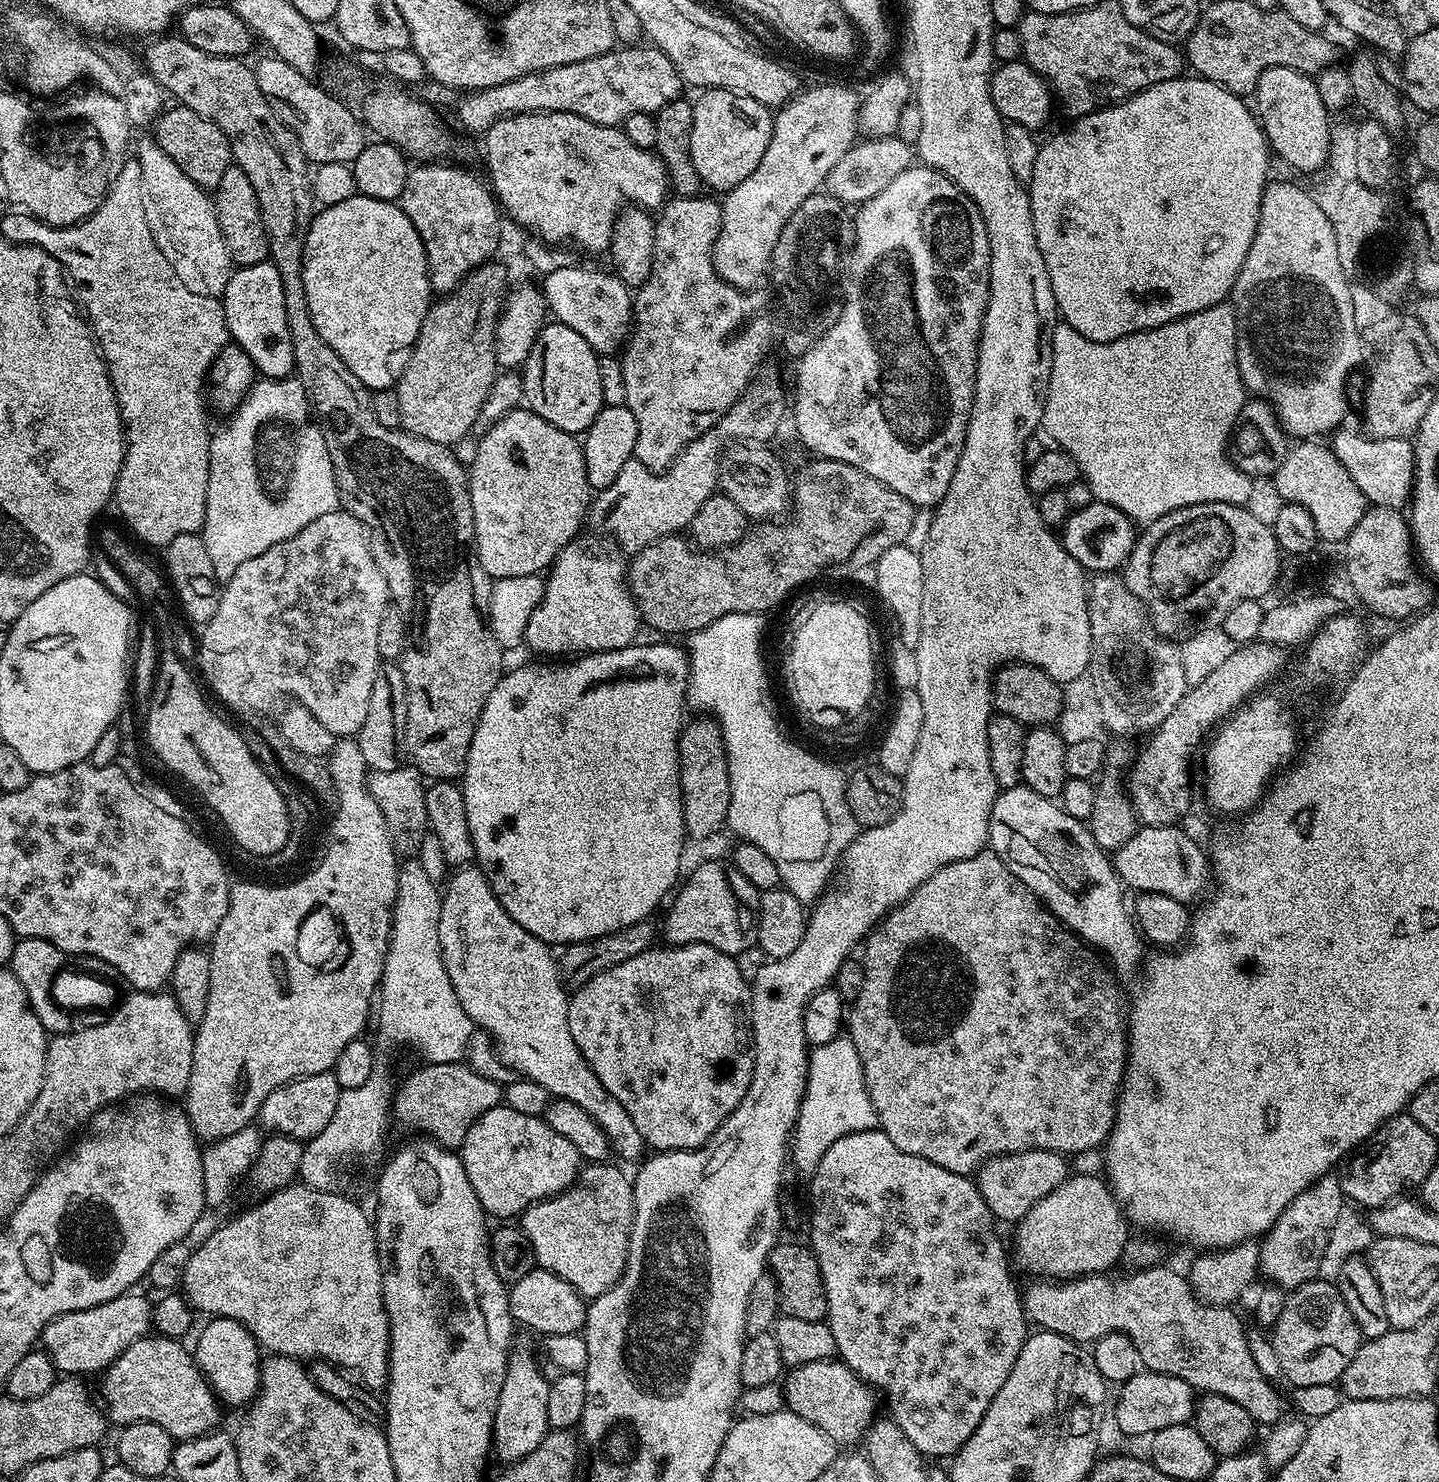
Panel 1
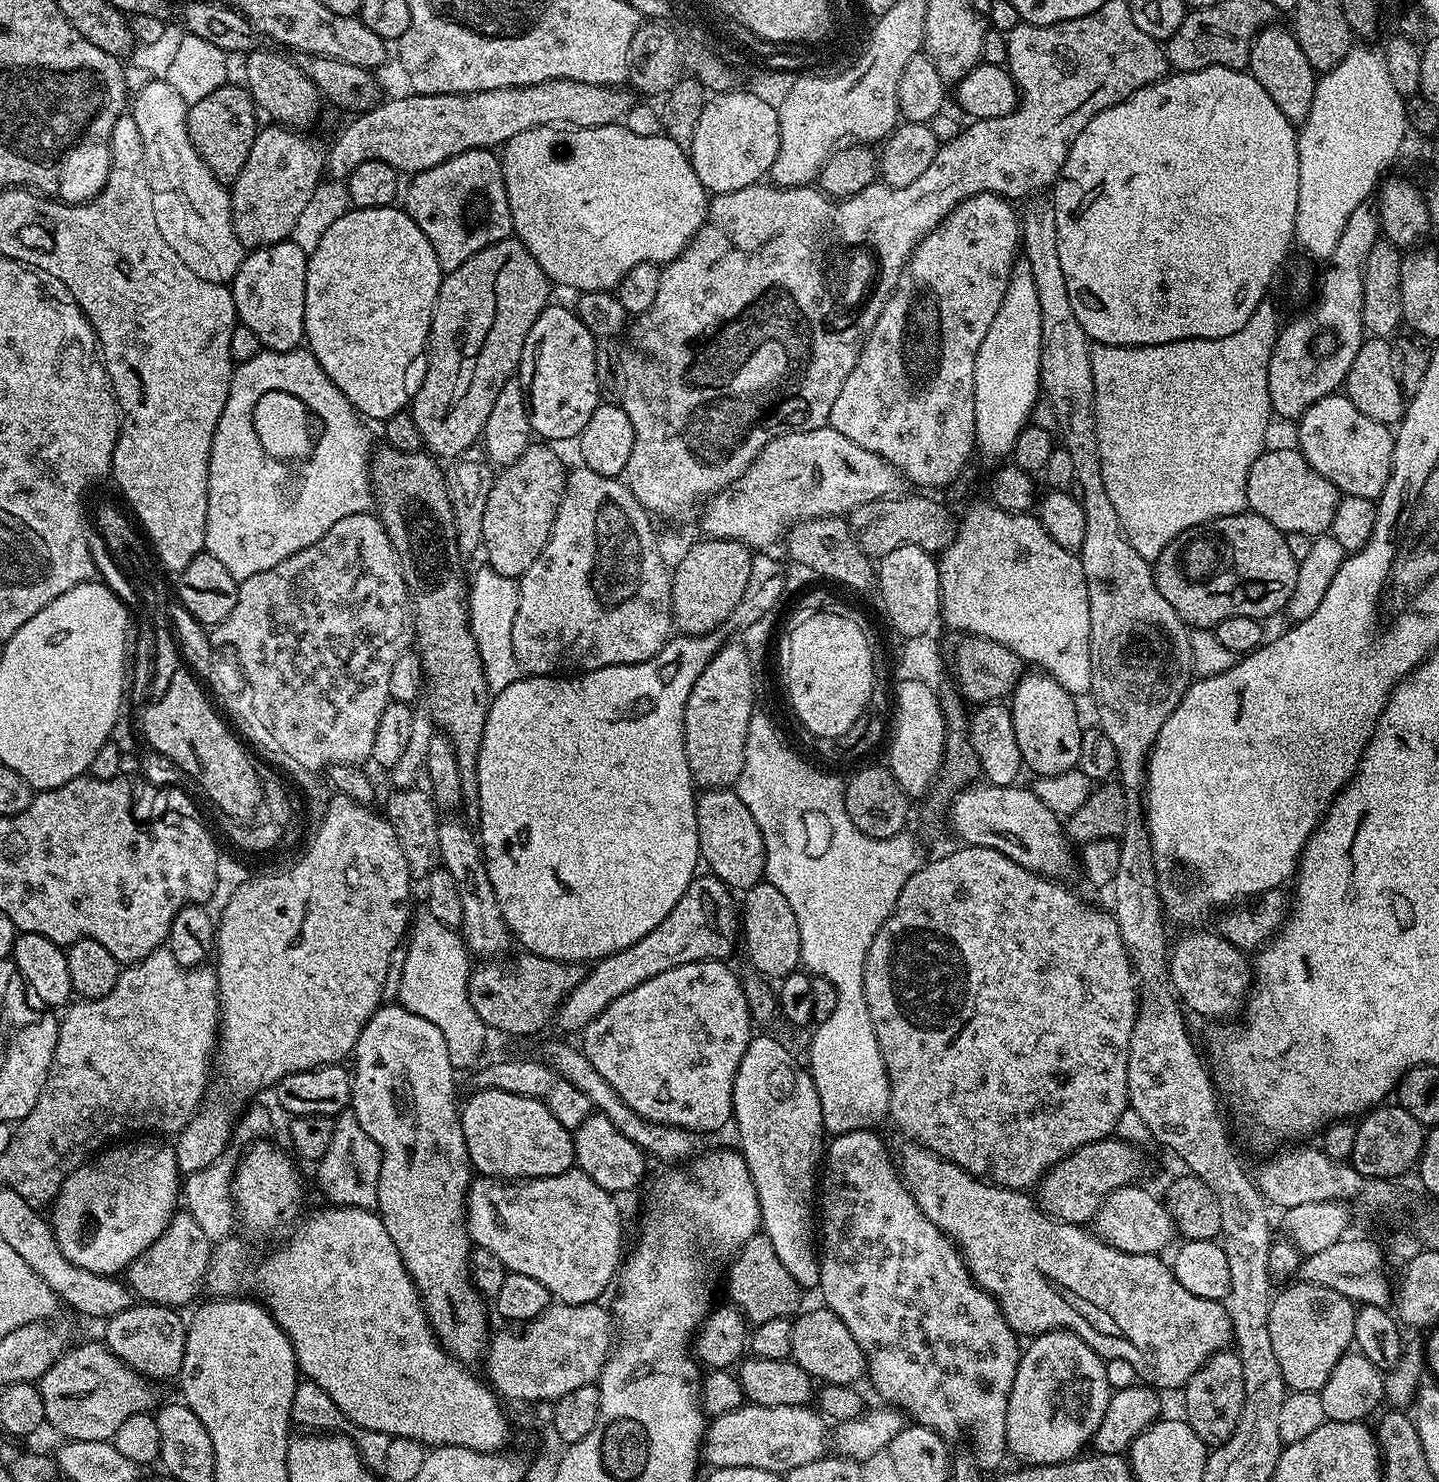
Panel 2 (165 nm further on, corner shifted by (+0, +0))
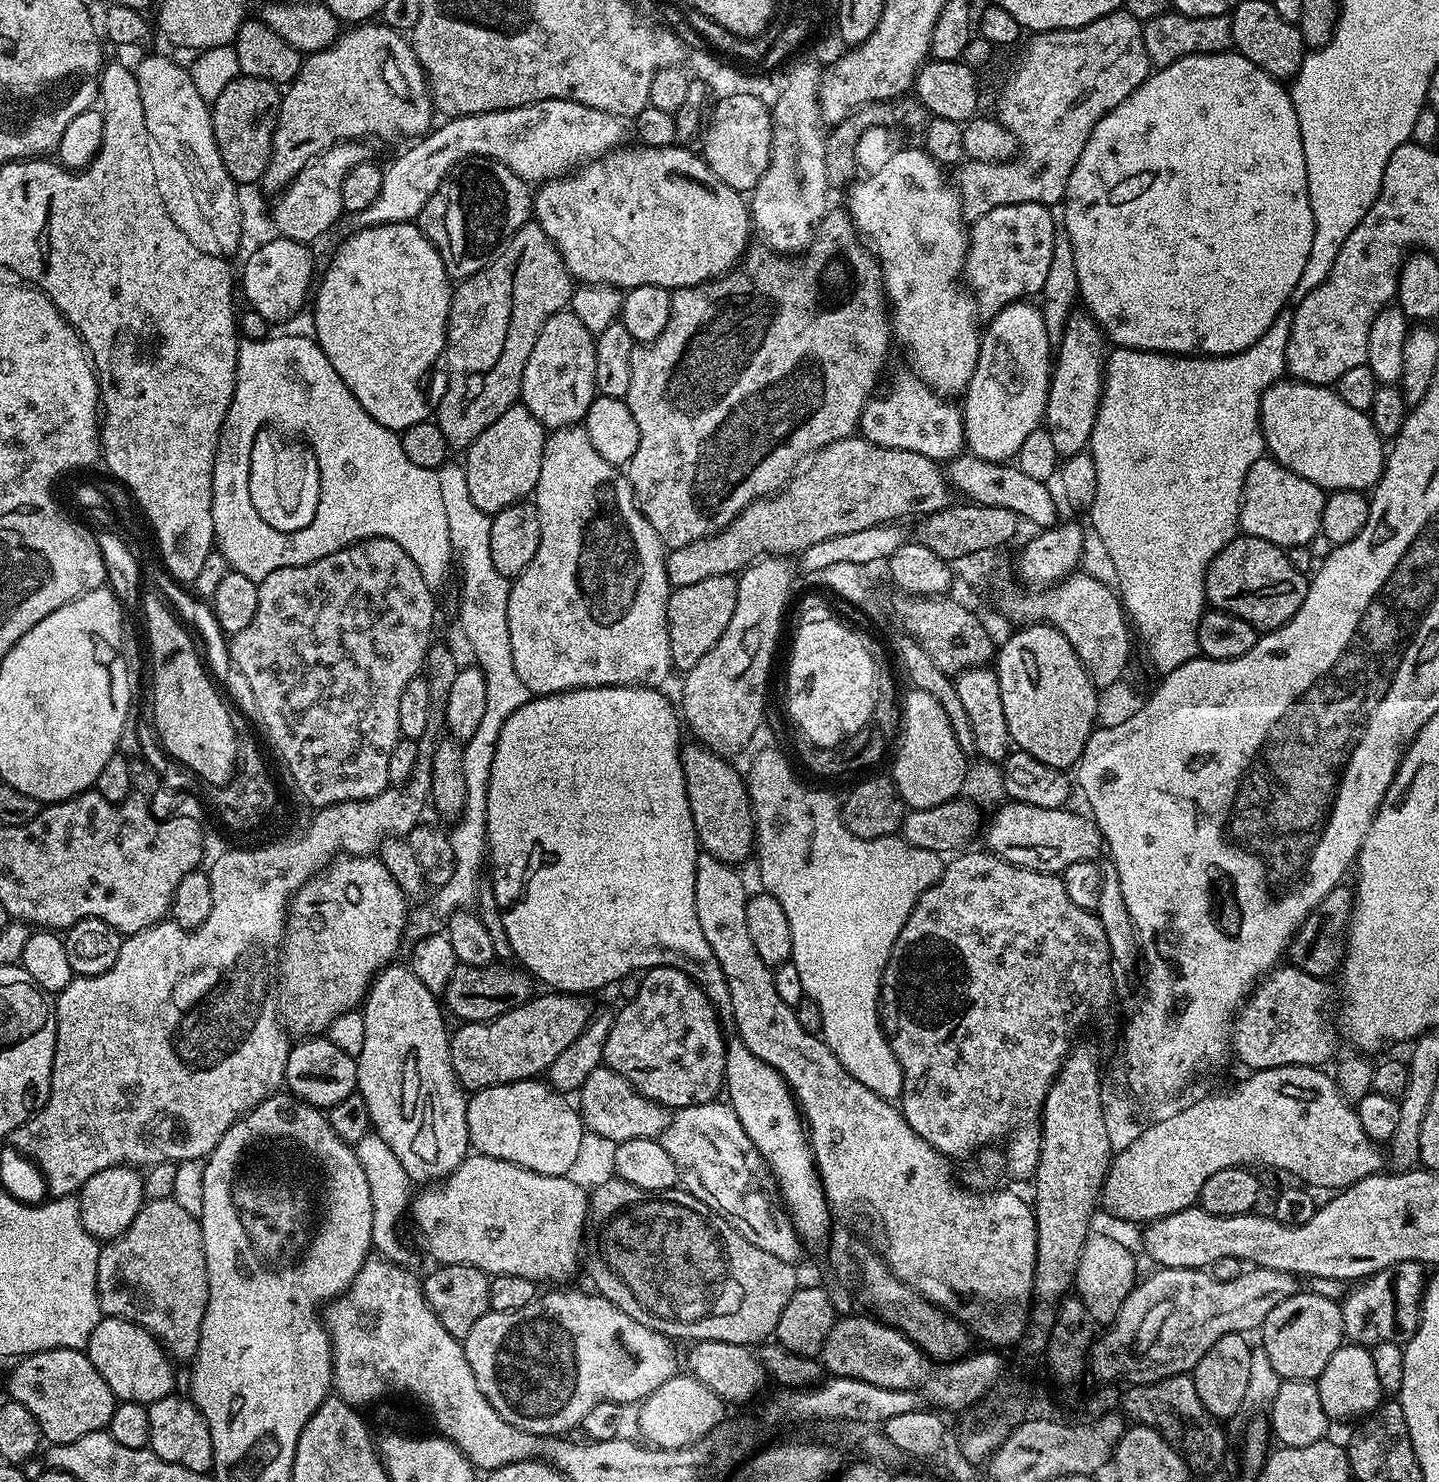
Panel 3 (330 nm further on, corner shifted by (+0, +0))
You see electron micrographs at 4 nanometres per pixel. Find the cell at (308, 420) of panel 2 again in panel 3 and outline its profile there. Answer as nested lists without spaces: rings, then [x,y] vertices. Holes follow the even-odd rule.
[[[270,334],[265,340],[241,339],[239,341],[236,349],[236,385],[234,386],[234,394],[228,407],[228,413],[224,419],[224,425],[220,431],[220,441],[218,442],[218,450],[214,458],[212,517],[214,518],[215,551],[221,552],[225,556],[231,571],[238,574],[246,574],[246,578],[257,582],[264,580],[266,574],[274,574],[274,570],[309,564],[318,558],[326,558],[326,554],[334,554],[338,550],[349,548],[360,540],[369,540],[375,536],[390,538],[390,542],[398,542],[398,546],[402,546],[402,550],[406,550],[406,554],[410,554],[410,558],[414,558],[414,566],[418,566],[418,570],[422,570],[422,578],[426,578],[426,586],[430,589],[439,590],[447,582],[448,567],[451,564],[453,567],[454,564],[454,553],[450,542],[450,526],[446,526],[446,505],[442,503],[442,493],[438,487],[436,469],[414,466],[414,462],[410,462],[410,458],[406,458],[406,450],[402,450],[402,442],[399,435],[391,432],[386,426],[374,422],[374,418],[370,418],[370,414],[366,414],[366,410],[362,410],[358,398],[354,398],[354,394],[350,394],[346,382],[342,382],[342,378],[338,378],[338,370],[334,370],[334,366],[330,366],[330,358],[326,358],[326,354],[311,335],[276,336],[276,334]],[[267,420],[280,420],[281,422],[288,420],[288,424],[308,424],[308,440],[312,440],[312,444],[316,444],[316,456],[320,456],[320,472],[324,472],[323,503],[320,503],[318,518],[308,530],[298,532],[294,536],[280,536],[274,530],[266,528],[266,518],[258,512],[258,508],[256,508],[256,504],[254,504],[254,500],[252,500],[252,496],[249,493],[250,466],[248,465],[248,444],[252,444],[252,432],[257,432],[258,426],[266,424]]]

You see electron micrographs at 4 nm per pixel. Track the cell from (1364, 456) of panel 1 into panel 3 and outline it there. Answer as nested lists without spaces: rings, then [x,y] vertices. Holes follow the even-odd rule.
[[[1291,378],[1277,380],[1260,399],[1260,428],[1264,432],[1264,442],[1271,459],[1325,490],[1364,492],[1375,488],[1384,475],[1386,444],[1373,426],[1371,415],[1354,410],[1354,406],[1346,406],[1339,391],[1331,387],[1305,384],[1302,380]]]

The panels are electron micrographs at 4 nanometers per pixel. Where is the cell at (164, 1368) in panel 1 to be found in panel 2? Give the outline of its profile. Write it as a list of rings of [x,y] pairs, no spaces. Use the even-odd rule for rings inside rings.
[[[100,1342],[80,1344],[77,1348],[69,1347],[64,1355],[54,1362],[54,1366],[50,1366],[50,1370],[46,1370],[46,1374],[38,1382],[38,1387],[42,1394],[42,1406],[47,1427],[50,1426],[54,1431],[61,1432],[64,1435],[62,1437],[69,1441],[111,1441],[118,1426],[122,1426],[122,1422],[126,1422],[126,1418],[130,1418],[130,1414],[147,1412],[153,1407],[153,1385],[139,1372],[135,1372],[129,1364],[123,1364],[108,1347]]]

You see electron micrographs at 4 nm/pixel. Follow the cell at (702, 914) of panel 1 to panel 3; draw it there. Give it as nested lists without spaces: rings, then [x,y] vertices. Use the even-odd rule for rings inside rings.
[[[551,990],[533,995],[532,999],[517,1008],[504,1012],[493,1020],[474,1020],[459,1025],[460,1029],[451,1033],[448,1045],[450,1046],[450,1062],[454,1066],[456,1081],[465,1090],[479,1090],[490,1086],[502,1086],[515,1080],[530,1080],[547,1073],[548,1067],[582,1034],[582,1030],[592,1019],[593,1009],[588,1009],[588,1004],[583,995],[569,994],[566,992],[553,992]]]

